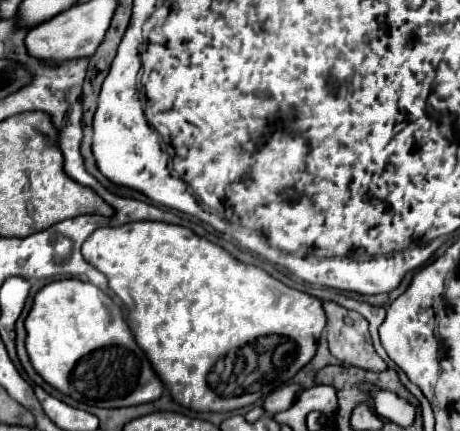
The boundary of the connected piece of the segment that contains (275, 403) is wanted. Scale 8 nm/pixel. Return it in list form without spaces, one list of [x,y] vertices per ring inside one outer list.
[[[289,382],[289,384],[283,384],[281,388],[273,390],[273,392],[265,398],[265,402],[263,402],[267,414],[277,414],[277,412],[283,412],[283,410],[291,408],[291,404],[295,402],[295,396],[297,396],[301,390],[303,390],[303,386],[297,384],[297,382]]]

